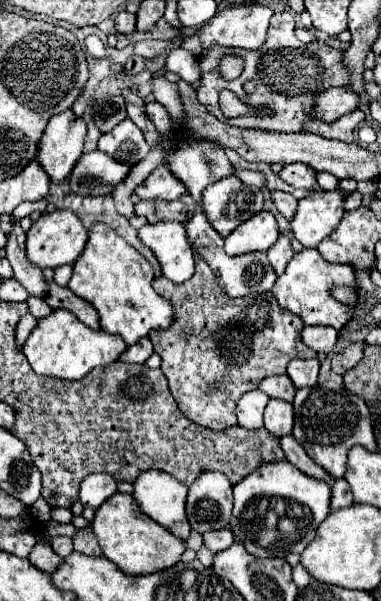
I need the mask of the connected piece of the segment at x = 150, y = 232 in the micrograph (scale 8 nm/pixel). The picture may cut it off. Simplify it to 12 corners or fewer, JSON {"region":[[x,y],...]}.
{"region":[[145,224],[137,238],[157,256],[165,278],[193,276],[185,224]]}

